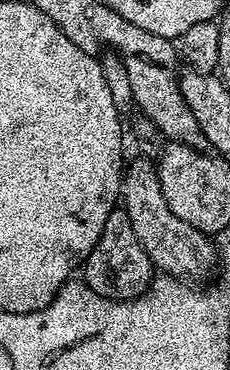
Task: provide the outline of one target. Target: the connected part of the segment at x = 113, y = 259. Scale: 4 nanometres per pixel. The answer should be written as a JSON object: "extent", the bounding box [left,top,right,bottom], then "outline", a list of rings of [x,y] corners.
{"extent":[81,208,153,301],"outline":[[[115,208],[109,219],[105,219],[101,239],[97,239],[93,251],[81,266],[81,277],[94,293],[109,301],[134,301],[151,288],[153,284],[151,256],[139,242],[137,235],[133,235],[133,223],[129,223],[129,215],[123,208]]]}

